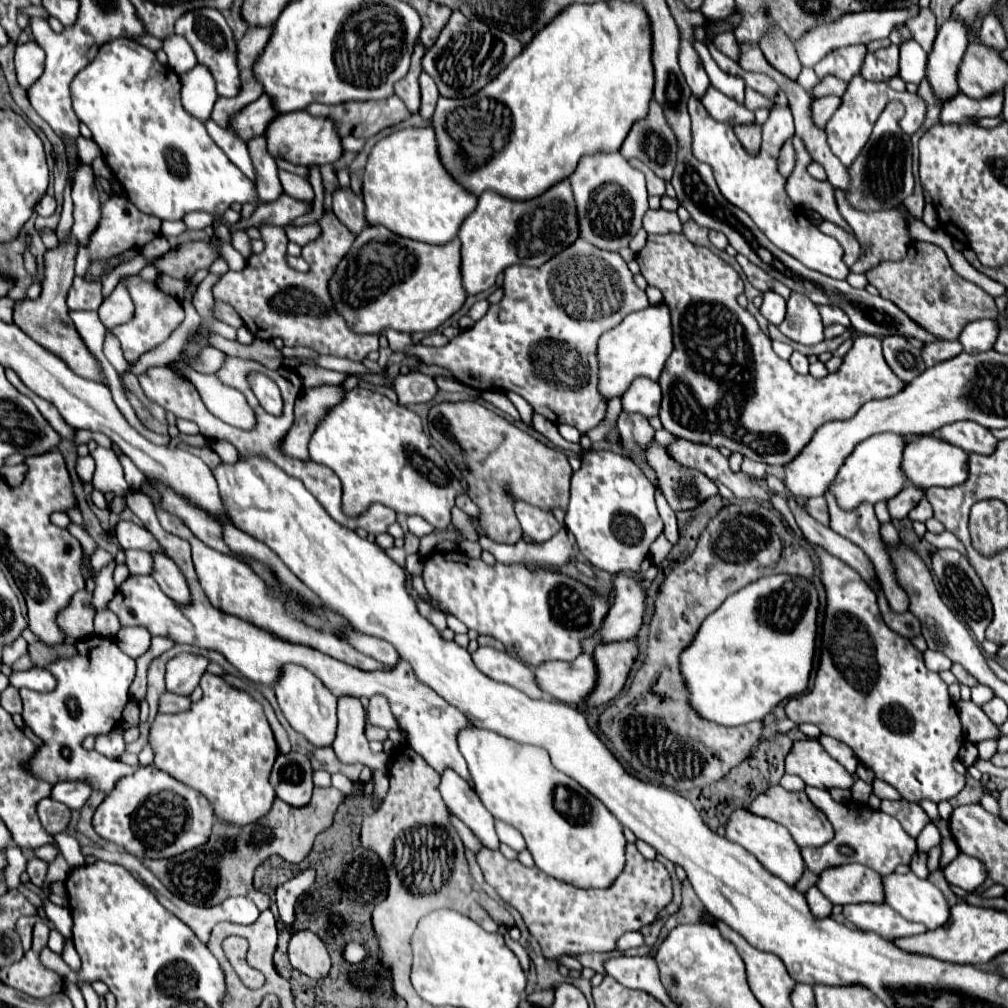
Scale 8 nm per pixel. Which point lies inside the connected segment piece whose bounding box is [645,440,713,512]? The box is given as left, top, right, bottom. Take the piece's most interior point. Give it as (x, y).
(682, 487)

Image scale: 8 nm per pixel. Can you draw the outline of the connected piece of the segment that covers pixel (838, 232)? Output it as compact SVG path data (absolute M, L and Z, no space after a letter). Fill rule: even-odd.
M821 222L821 224L819 224L819 230L821 230L823 234L829 234L829 236L833 236L833 238L839 240L839 244L841 244L843 250L845 250L845 264L847 264L847 266L851 266L855 260L861 258L861 244L857 242L857 238L855 238L853 234L845 232L843 228L839 228L839 226L831 224L831 222Z

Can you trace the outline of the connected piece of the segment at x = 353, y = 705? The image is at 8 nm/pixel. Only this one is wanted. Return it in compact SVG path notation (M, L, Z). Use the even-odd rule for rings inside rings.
M341 696L337 704L337 738L333 750L344 763L361 763L371 770L387 770L391 757L385 752L373 754L365 738L365 708L353 696Z

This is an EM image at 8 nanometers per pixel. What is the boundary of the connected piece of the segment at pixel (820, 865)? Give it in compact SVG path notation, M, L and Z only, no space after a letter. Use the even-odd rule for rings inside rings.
M805 788L805 792L807 792L809 800L819 810L823 810L835 831L835 836L831 842L827 842L819 848L801 848L801 856L805 860L805 866L813 874L821 874L827 868L859 862L859 864L865 864L865 866L873 868L881 876L887 876L899 864L909 864L911 856L917 852L915 840L911 836L907 836L907 832L901 828L901 824L893 816L889 816L881 810L871 810L869 806L853 804L853 802L849 802L847 806L837 804L837 802L831 800L827 790Z

